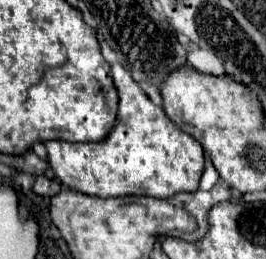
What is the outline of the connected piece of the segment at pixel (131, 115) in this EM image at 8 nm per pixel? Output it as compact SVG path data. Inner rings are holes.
M111 65L113 81L119 91L119 113L113 131L99 143L65 143L47 141L49 165L63 185L95 197L119 195L151 195L157 199L171 199L185 191L195 193L203 173L203 147L185 131L181 131L155 105L143 89L119 65Z

